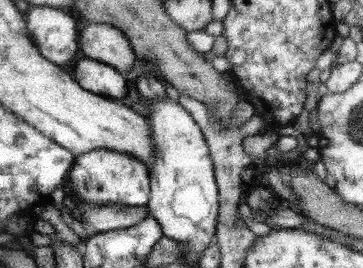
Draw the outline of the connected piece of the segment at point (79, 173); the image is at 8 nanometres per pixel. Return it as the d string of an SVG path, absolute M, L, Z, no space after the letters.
M98 148L76 158L69 172L68 184L64 190L78 198L78 204L128 204L146 205L151 195L150 169L140 160L124 152L113 152Z

